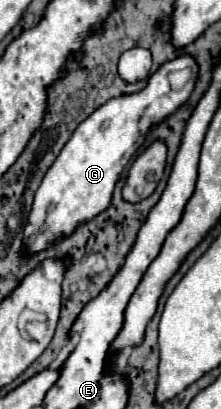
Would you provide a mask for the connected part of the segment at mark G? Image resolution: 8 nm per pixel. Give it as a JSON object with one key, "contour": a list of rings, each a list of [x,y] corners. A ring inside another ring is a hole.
{"contour":[[[180,54],[174,60],[164,62],[154,74],[148,76],[146,88],[132,94],[120,94],[96,108],[72,134],[64,150],[44,176],[34,204],[28,216],[28,226],[24,228],[26,246],[30,252],[40,252],[56,242],[60,236],[74,232],[74,228],[110,206],[112,190],[134,152],[144,144],[146,134],[152,126],[160,124],[172,116],[180,106],[184,106],[194,90],[198,78],[198,64],[192,54]],[[182,68],[192,68],[194,76],[184,90],[174,92],[168,84],[168,74]]]}

